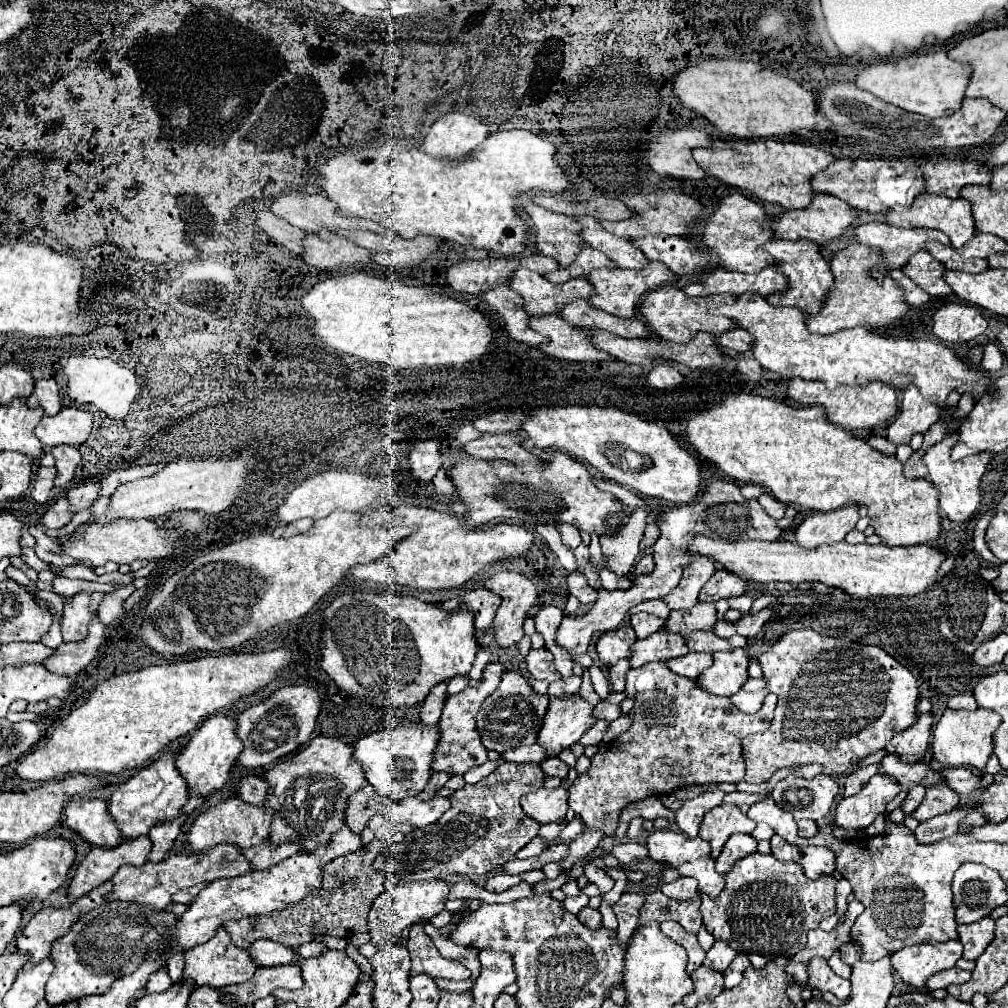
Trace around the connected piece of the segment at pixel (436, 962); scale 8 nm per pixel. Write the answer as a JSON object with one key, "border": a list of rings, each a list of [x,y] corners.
{"border":[[[422,920],[422,924],[414,924],[414,928],[410,928],[410,938],[406,944],[412,960],[412,974],[426,972],[432,978],[442,976],[442,978],[454,978],[454,980],[470,978],[470,970],[464,968],[460,962],[440,956],[430,936],[426,936],[424,924],[426,922]]]}

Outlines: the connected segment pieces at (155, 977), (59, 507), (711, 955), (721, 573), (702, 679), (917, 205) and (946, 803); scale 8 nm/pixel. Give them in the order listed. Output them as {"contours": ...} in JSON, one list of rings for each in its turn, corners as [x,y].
{"contours":[[[[164,968],[164,970],[158,970],[158,972],[154,972],[154,974],[150,976],[150,980],[148,980],[148,992],[168,990],[170,984],[172,984],[172,980],[170,980],[170,976],[168,976],[168,970],[166,970],[166,968]]],[[[60,498],[56,500],[48,512],[42,516],[42,522],[46,528],[62,528],[72,520],[72,510],[70,510],[70,500],[68,498]]],[[[714,942],[714,946],[706,952],[706,960],[704,960],[704,966],[712,968],[712,970],[718,970],[718,972],[724,972],[728,968],[728,964],[736,958],[738,952],[734,952],[728,944],[722,944],[722,942]]],[[[724,568],[716,570],[716,574],[704,584],[700,592],[700,602],[716,602],[720,598],[730,598],[730,596],[740,596],[744,594],[748,582],[742,580],[740,576],[734,576],[726,572]]],[[[734,648],[730,652],[714,652],[714,662],[702,676],[698,676],[698,686],[718,694],[732,696],[742,690],[748,680],[748,654],[744,648]]],[[[922,194],[916,196],[910,208],[904,210],[894,210],[894,212],[882,212],[880,214],[882,222],[890,222],[892,226],[902,226],[902,228],[936,228],[944,232],[954,248],[960,248],[974,236],[974,218],[970,212],[970,202],[964,198],[948,198],[948,196],[938,196],[938,194]]],[[[946,782],[934,784],[934,788],[926,788],[926,800],[918,806],[918,810],[914,810],[912,816],[924,822],[938,814],[952,812],[958,806],[958,802],[960,802],[960,794],[954,792]]]]}

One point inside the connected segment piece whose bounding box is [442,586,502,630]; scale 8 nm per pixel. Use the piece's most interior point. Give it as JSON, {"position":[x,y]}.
{"position":[481,601]}

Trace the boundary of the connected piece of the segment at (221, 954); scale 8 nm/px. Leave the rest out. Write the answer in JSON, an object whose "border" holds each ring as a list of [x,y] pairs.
{"border":[[[218,928],[218,932],[210,938],[210,942],[198,944],[190,950],[184,952],[184,978],[192,978],[198,986],[230,986],[230,984],[240,984],[252,978],[256,972],[256,964],[250,960],[246,950],[240,950],[232,944],[228,932],[224,928]]]}

